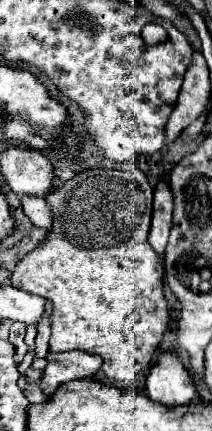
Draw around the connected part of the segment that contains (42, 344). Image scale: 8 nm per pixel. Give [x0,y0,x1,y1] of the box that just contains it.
[36,300,52,358]

